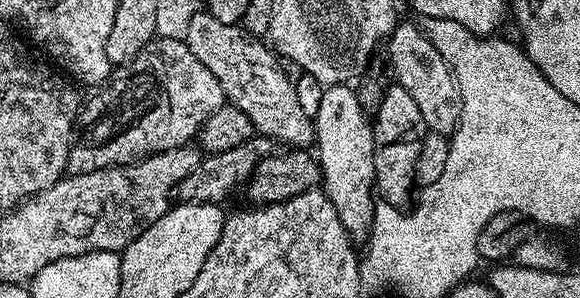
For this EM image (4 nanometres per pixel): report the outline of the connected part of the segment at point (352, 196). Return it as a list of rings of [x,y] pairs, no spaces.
[[[331,85],[323,92],[315,124],[314,146],[319,147],[317,158],[321,172],[321,187],[326,191],[341,225],[345,225],[352,240],[366,240],[371,230],[377,195],[375,192],[375,170],[373,153],[375,152],[375,132],[368,112],[361,109],[357,101],[355,87],[351,85]]]

